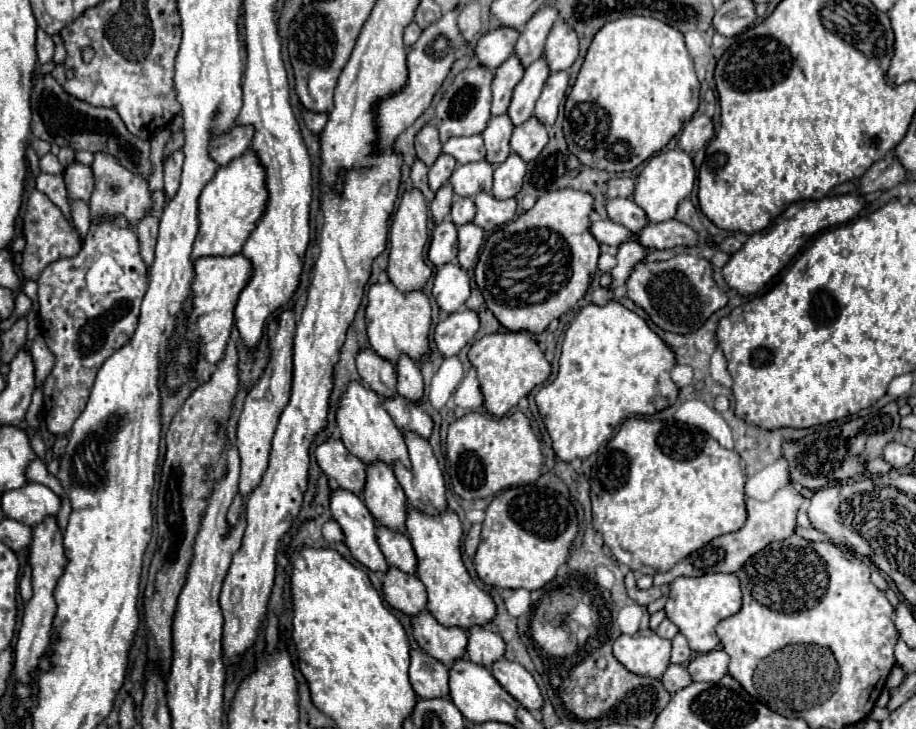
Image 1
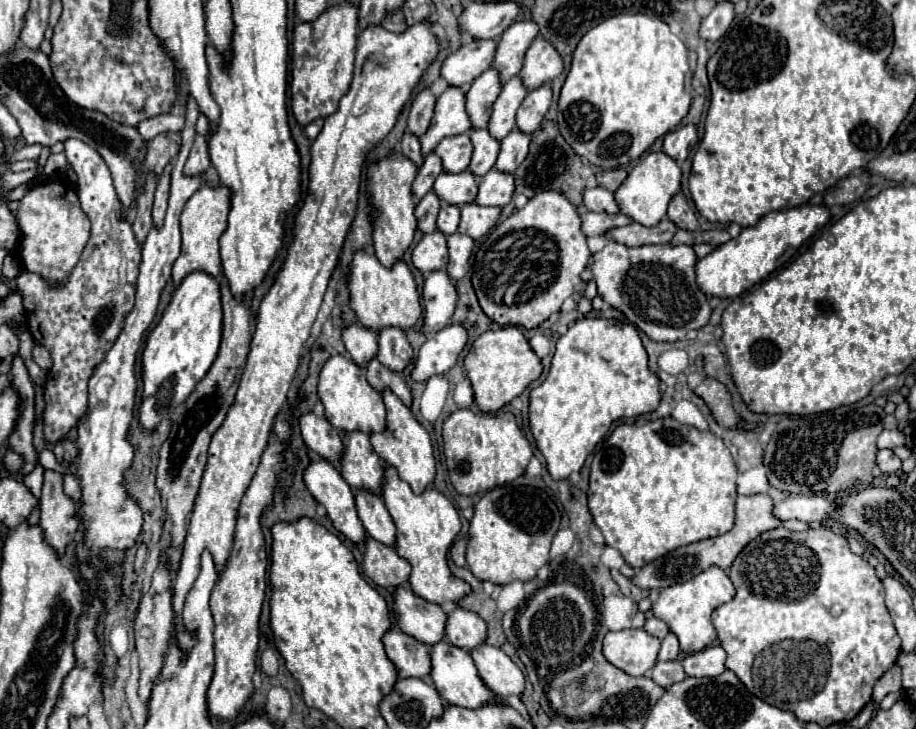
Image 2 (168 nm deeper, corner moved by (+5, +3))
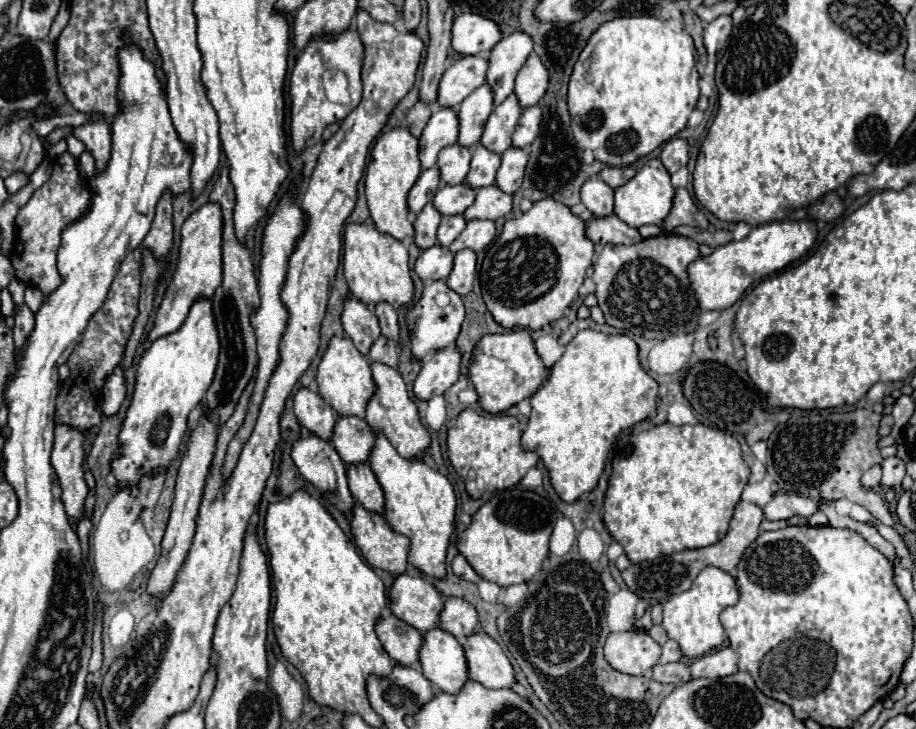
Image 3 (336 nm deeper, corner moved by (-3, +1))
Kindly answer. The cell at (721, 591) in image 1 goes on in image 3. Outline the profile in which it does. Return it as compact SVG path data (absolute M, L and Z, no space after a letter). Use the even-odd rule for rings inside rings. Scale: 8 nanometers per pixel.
M705 567L699 577L693 581L693 587L673 595L663 605L663 627L669 635L669 639L677 641L681 647L681 653L695 659L705 655L711 649L717 649L725 639L723 625L719 621L719 615L725 607L735 605L739 601L739 591L735 585L733 575L729 575L723 569L717 567Z

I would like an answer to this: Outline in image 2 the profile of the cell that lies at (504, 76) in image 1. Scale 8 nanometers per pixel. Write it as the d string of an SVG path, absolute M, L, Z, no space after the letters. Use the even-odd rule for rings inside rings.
M487 69L471 83L467 91L467 105L465 105L471 119L471 129L487 127L487 121L491 117L491 107L499 97L499 91L501 91L501 81L495 69Z

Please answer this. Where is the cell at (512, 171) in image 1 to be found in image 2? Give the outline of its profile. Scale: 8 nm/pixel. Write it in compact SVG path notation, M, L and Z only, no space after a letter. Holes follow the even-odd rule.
M495 167L479 177L479 193L473 203L483 207L505 207L515 191L515 181L511 173L501 173Z

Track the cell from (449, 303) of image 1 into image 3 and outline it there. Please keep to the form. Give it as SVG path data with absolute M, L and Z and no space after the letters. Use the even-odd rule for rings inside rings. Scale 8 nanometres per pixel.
M433 281L423 289L421 299L407 311L407 325L411 331L411 353L417 359L423 359L429 351L447 347L455 343L461 323L465 319L463 299L457 295L445 281Z

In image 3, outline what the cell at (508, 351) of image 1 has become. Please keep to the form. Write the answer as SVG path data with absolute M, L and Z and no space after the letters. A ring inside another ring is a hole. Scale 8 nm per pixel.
M513 329L501 335L485 335L473 351L469 377L479 393L479 403L487 413L503 413L519 401L531 397L543 383L547 369L535 351L535 343L525 329Z

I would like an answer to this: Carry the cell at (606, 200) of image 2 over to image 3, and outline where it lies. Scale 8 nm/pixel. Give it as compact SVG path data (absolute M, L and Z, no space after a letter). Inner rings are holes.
M591 177L581 187L581 201L597 217L613 215L613 197L615 197L615 191L607 183L597 179L597 177Z

